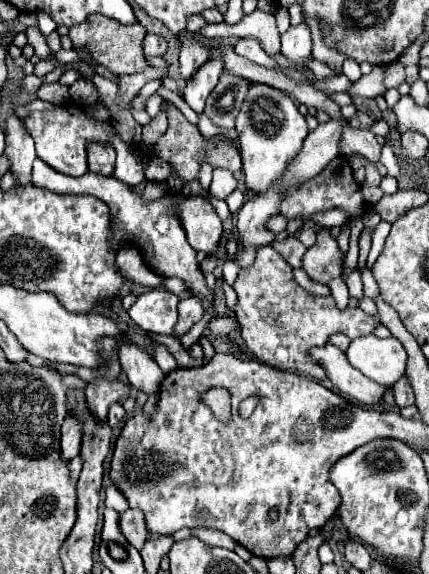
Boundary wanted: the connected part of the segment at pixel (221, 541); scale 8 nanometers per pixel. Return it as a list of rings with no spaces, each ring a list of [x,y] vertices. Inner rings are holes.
[[[195,527],[191,529],[191,535],[195,535],[197,539],[203,539],[203,543],[207,545],[215,545],[215,547],[225,547],[225,549],[235,549],[235,541],[231,537],[227,537],[221,531],[213,531],[213,529],[203,529],[203,527]]]

